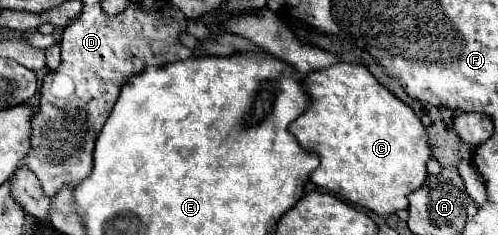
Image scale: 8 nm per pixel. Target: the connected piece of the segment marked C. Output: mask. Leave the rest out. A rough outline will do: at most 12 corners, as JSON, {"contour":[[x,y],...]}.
{"contour":[[365,66],[303,78],[309,180],[375,214],[427,178],[415,112]]}

